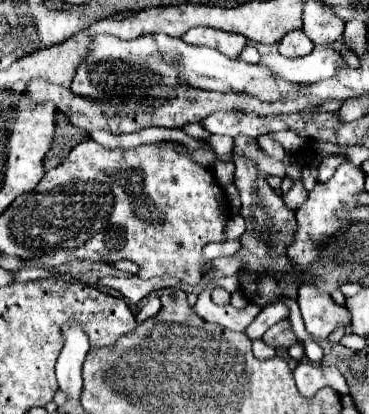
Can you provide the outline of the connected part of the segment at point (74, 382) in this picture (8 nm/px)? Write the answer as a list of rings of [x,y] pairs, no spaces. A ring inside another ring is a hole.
[[[67,320],[61,328],[63,350],[57,360],[57,382],[69,398],[81,394],[81,366],[89,352],[89,338],[79,320]]]

